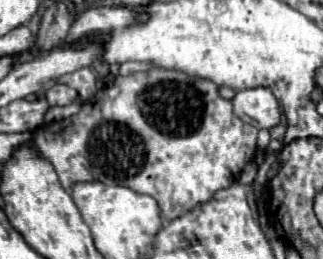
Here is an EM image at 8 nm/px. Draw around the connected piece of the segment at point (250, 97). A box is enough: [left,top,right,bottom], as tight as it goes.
[232,88,280,130]

